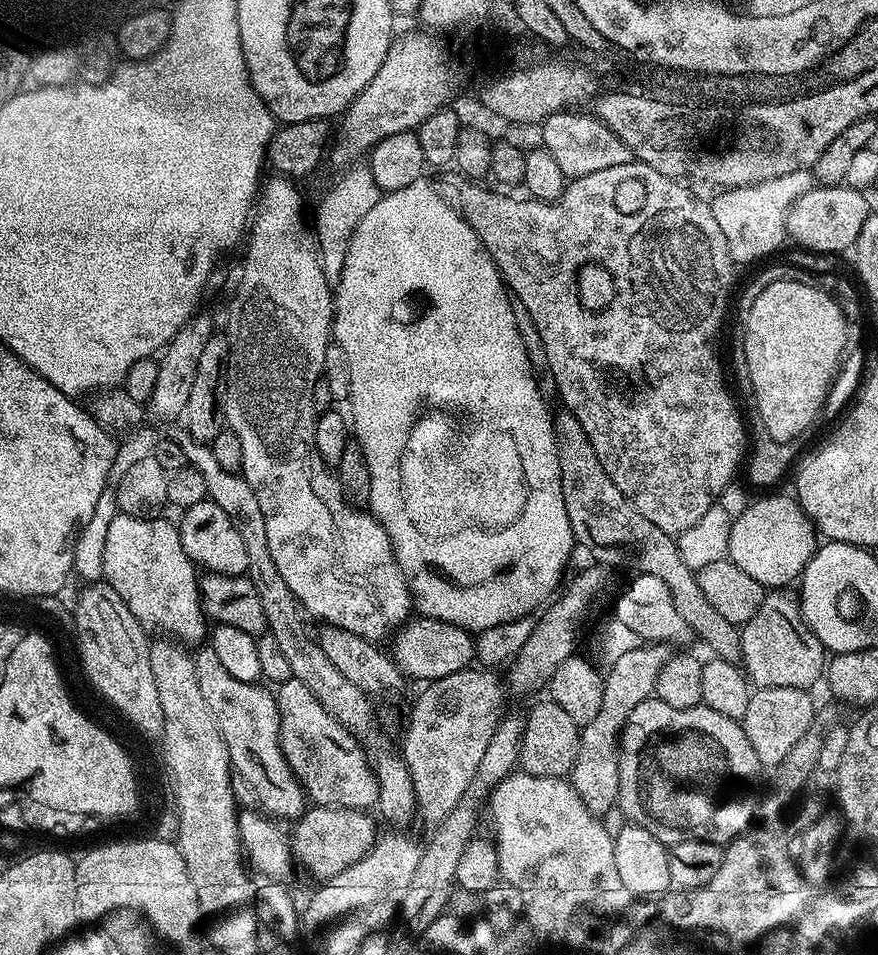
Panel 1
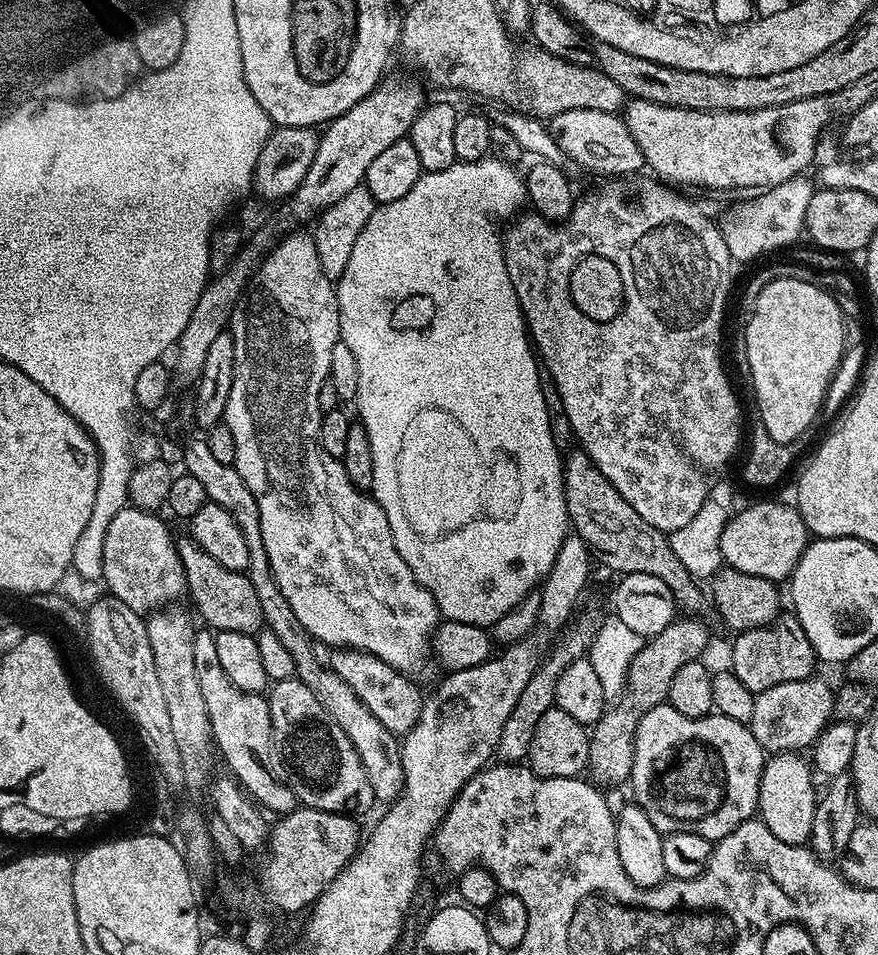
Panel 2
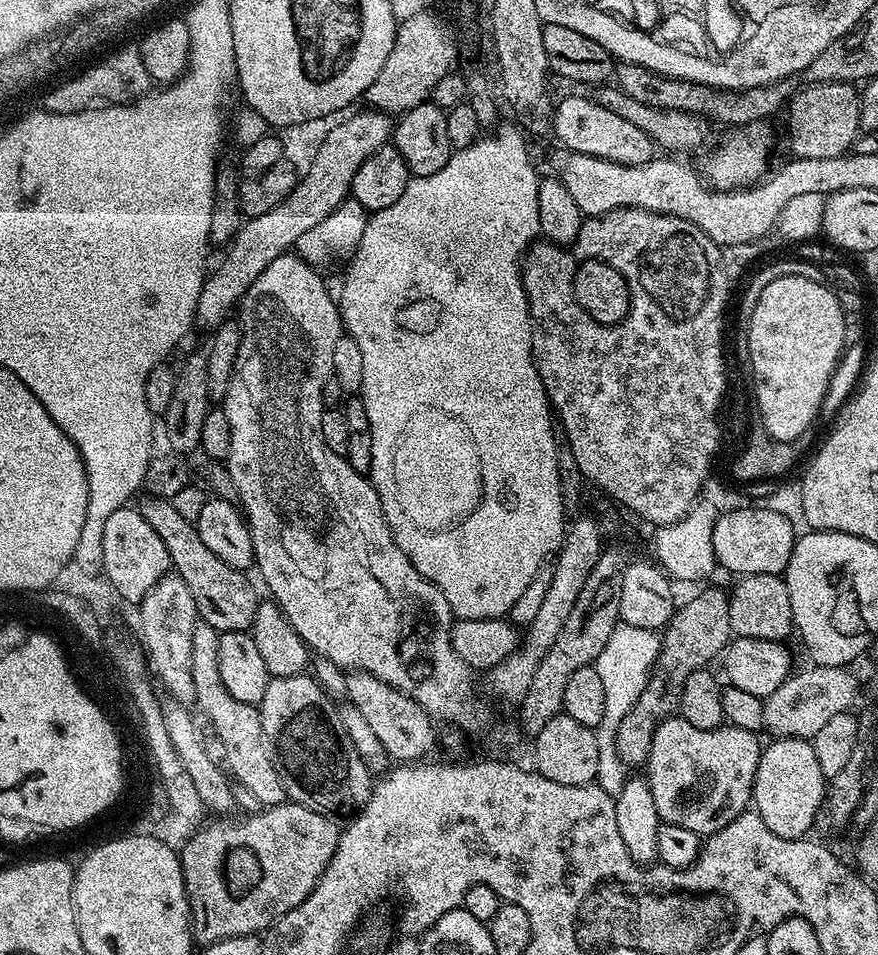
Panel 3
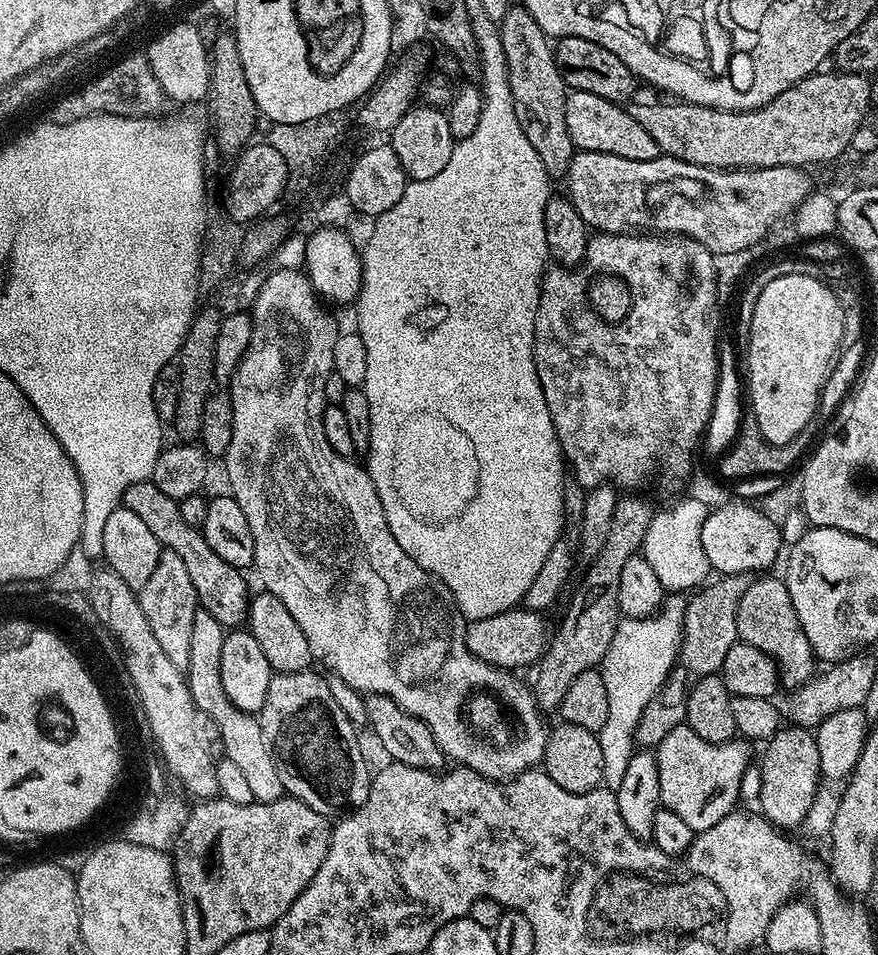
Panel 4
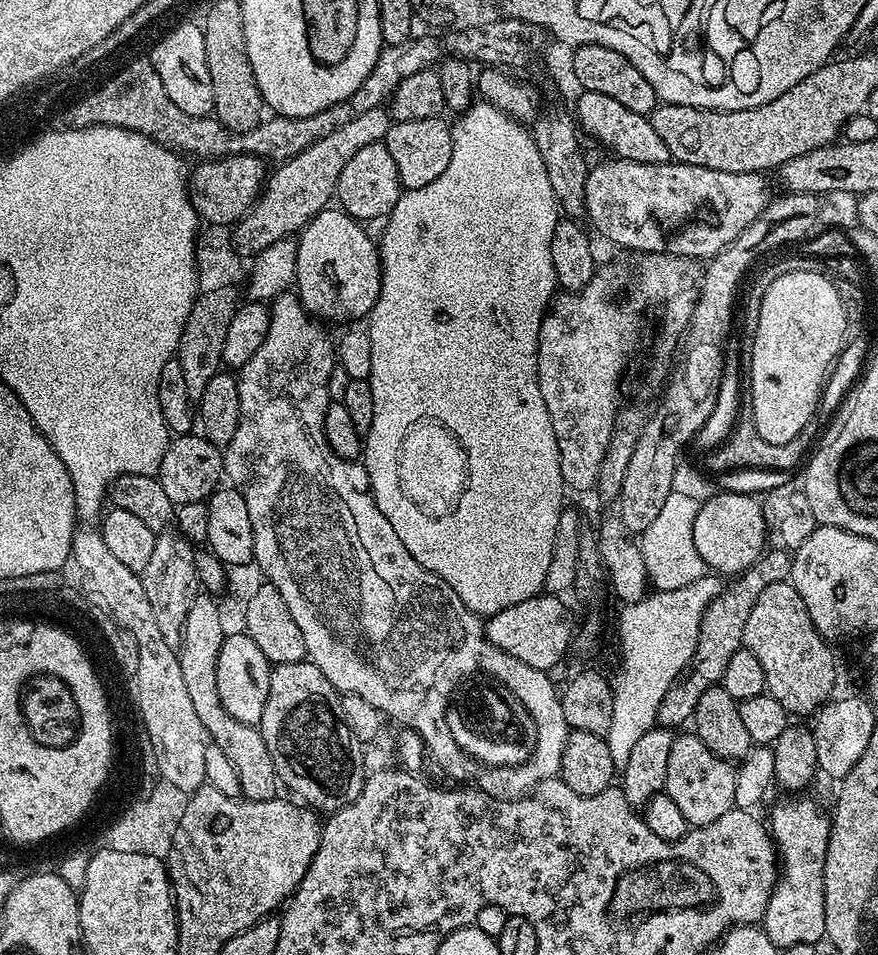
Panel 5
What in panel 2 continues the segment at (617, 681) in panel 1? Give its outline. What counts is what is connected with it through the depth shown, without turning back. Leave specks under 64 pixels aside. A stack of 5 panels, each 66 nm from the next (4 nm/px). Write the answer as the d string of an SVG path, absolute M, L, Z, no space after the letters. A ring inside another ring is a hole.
M688 614L683 618L677 618L670 622L670 626L666 626L666 630L662 630L662 634L651 637L641 648L640 653L634 658L634 662L628 668L628 679L626 681L626 691L619 700L615 701L605 711L597 724L591 729L590 739L588 742L588 767L589 773L594 772L593 779L600 786L604 784L620 784L629 779L632 775L632 763L634 762L634 744L636 742L636 727L642 718L642 714L646 714L646 710L650 710L654 706L665 703L668 699L668 691L670 690L670 682L674 682L674 674L678 674L678 670L682 670L682 666L691 660L700 660L703 652L708 648L708 628L702 621L698 620L695 615Z

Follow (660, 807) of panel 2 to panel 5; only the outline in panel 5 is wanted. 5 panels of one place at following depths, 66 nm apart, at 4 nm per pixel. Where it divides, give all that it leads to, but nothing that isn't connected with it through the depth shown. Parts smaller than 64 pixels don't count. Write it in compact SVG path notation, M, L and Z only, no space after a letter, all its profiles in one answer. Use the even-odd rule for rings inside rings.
M694 734L677 735L670 746L670 758L666 761L663 792L674 798L678 810L682 810L682 818L686 818L689 825L709 824L734 807L736 771L729 761L712 753Z

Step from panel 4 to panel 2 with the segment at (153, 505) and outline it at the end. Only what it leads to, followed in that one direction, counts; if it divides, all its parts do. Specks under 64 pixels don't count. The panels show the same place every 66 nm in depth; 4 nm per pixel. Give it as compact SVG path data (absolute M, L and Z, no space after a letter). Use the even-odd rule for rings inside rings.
M182 538L176 540L176 549L178 550L178 558L182 558L182 570L186 574L188 591L187 599L192 599L192 604L196 607L195 615L205 620L209 629L216 632L225 632L226 630L234 630L234 634L250 634L255 636L257 632L265 627L264 615L262 614L262 606L258 602L258 593L254 591L254 586L250 582L250 578L244 572L235 572L226 566L222 566L214 558L210 558L210 554L206 554L206 550L202 550L196 545L195 540L191 538Z

